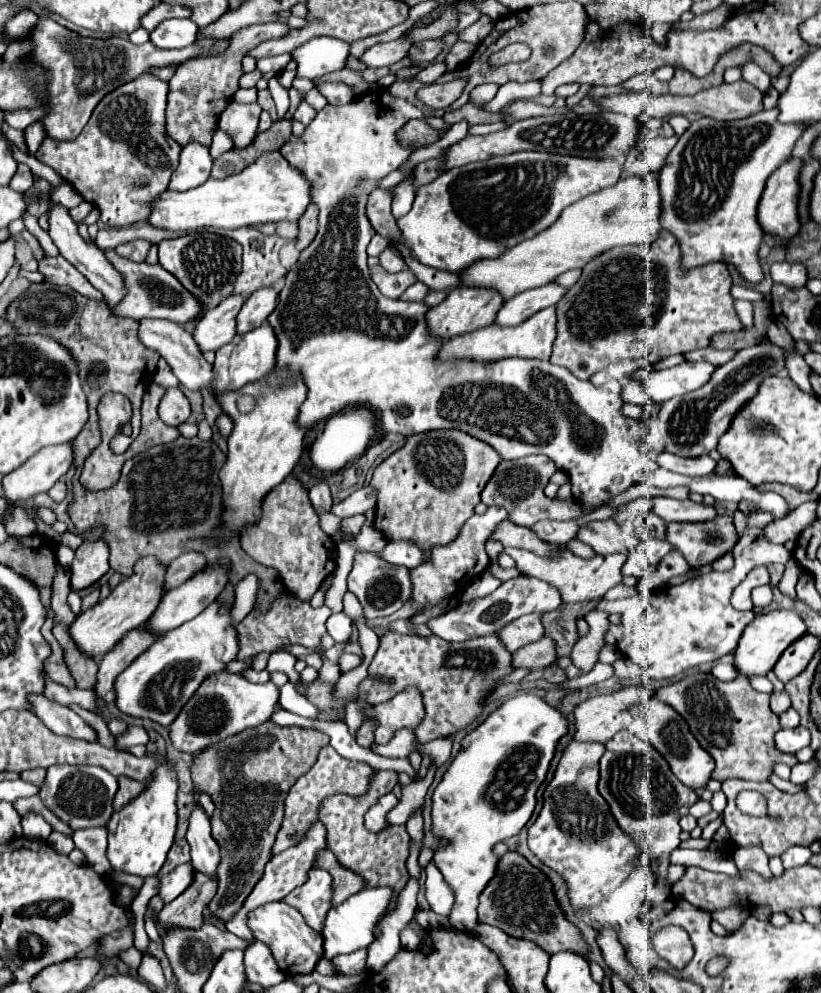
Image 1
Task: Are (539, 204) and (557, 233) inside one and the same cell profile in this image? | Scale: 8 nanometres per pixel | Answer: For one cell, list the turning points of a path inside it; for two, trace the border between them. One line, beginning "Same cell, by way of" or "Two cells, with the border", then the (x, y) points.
Two cells, with the border (505, 252), (508, 248), (529, 240), (542, 232), (542, 230), (546, 230), (560, 217), (560, 214), (568, 206), (596, 192)

